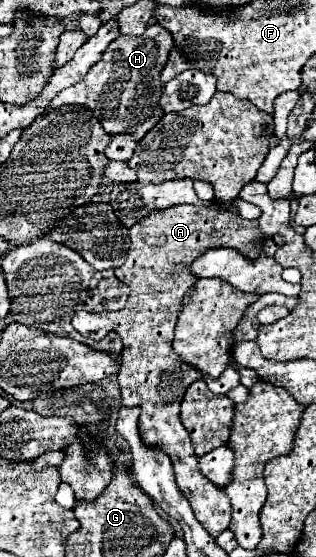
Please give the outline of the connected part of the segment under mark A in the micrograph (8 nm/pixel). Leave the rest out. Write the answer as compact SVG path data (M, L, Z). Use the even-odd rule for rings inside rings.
M210 201L206 207L174 205L172 209L150 213L130 227L132 245L126 263L120 269L114 269L116 277L130 285L124 309L114 313L78 311L72 317L74 329L84 337L100 341L111 331L122 337L124 351L118 371L122 405L138 405L142 409L140 435L144 437L144 443L164 449L164 453L172 459L180 491L190 501L196 519L212 537L218 537L230 525L232 507L228 495L200 473L194 445L188 431L180 423L182 397L190 383L200 379L202 373L186 361L180 361L174 353L174 325L180 305L184 305L184 295L190 293L192 285L198 281L198 277L192 277L190 271L192 261L214 247L232 247L254 259L258 257L258 251L252 243L260 237L264 237L264 233L260 231L258 221L248 221L230 209L222 209L220 201Z

